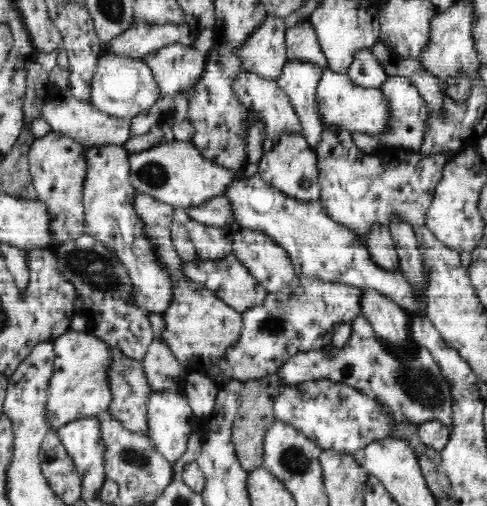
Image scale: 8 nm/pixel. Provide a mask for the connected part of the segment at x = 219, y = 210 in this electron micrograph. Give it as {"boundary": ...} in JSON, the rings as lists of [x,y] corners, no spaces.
{"boundary":[[[216,196],[203,202],[202,205],[183,208],[184,213],[192,221],[201,224],[222,227],[234,225],[232,213],[229,212],[229,204],[224,196]]]}

